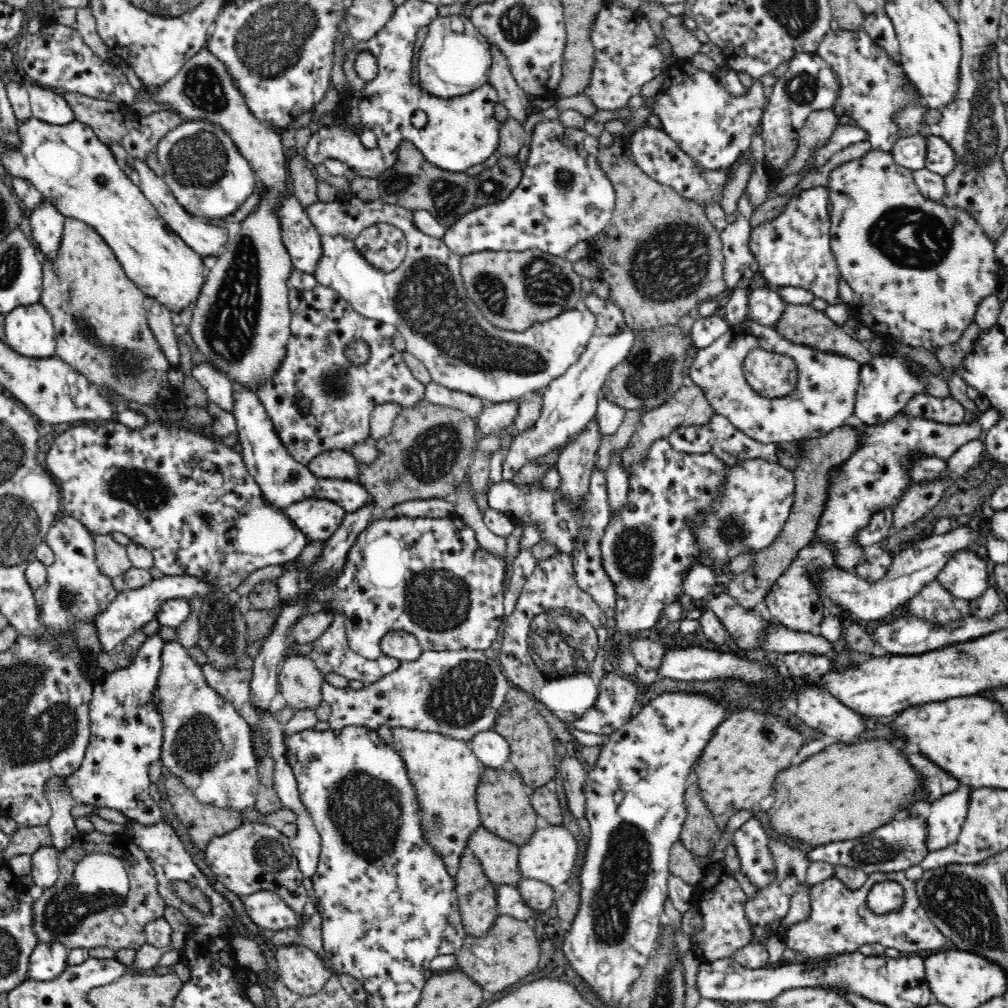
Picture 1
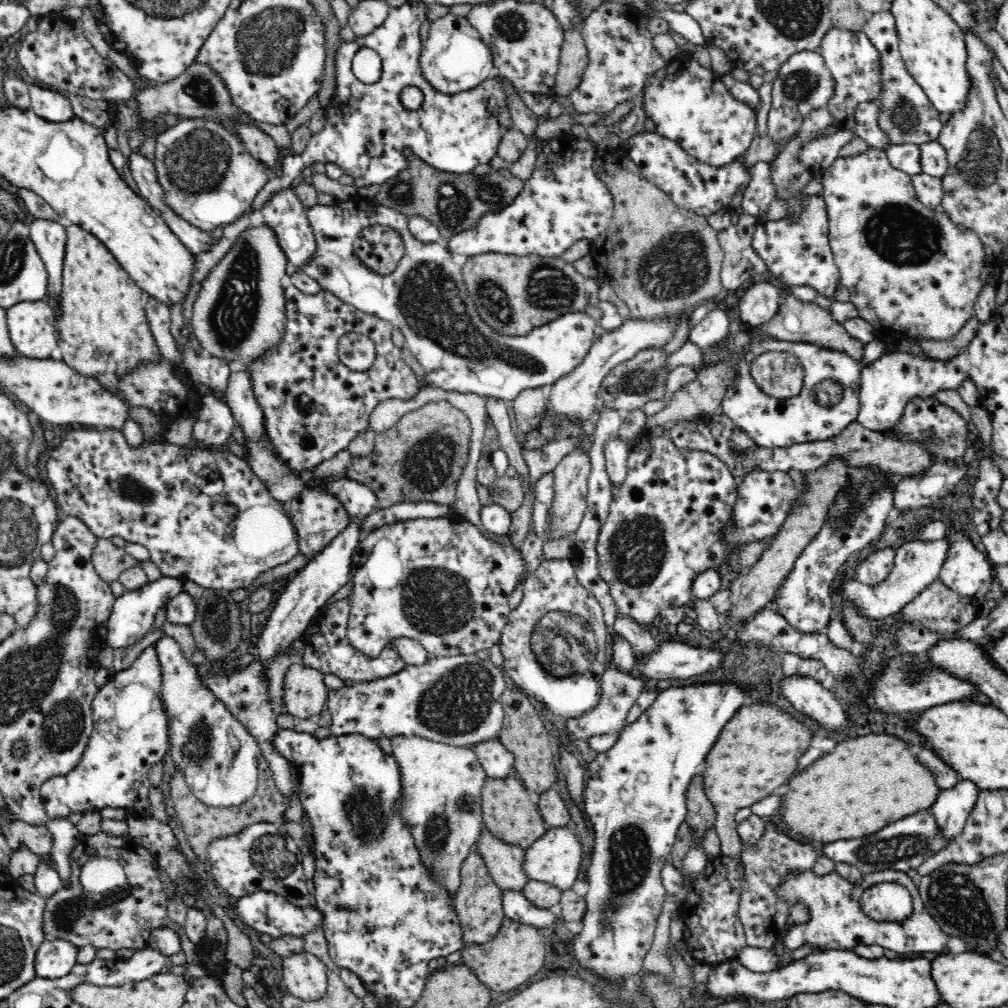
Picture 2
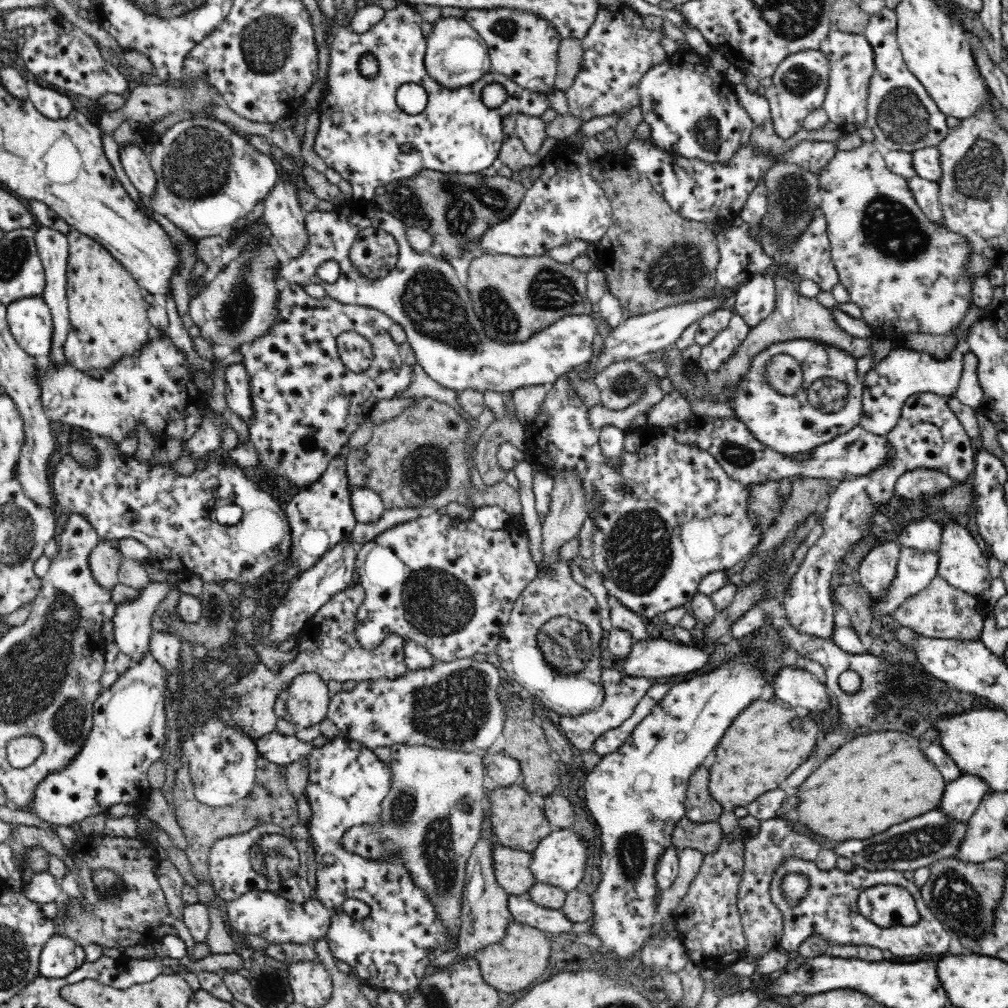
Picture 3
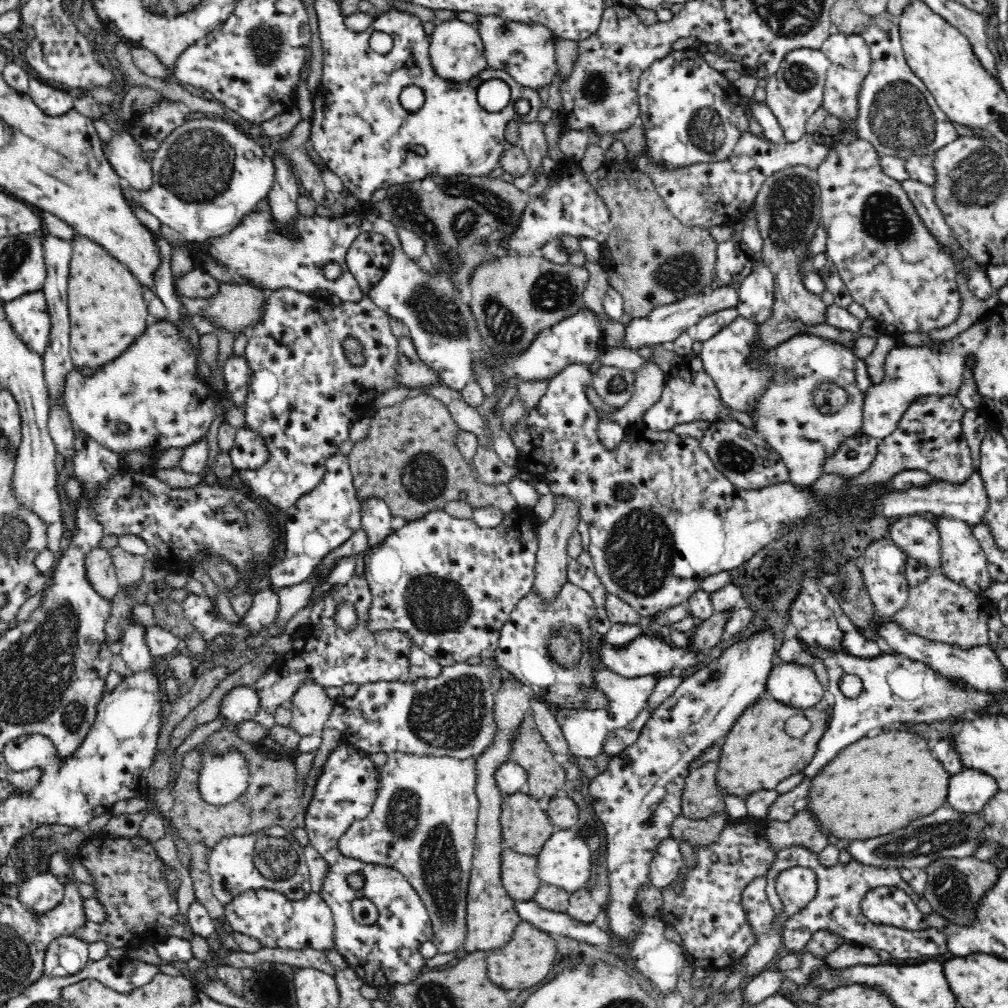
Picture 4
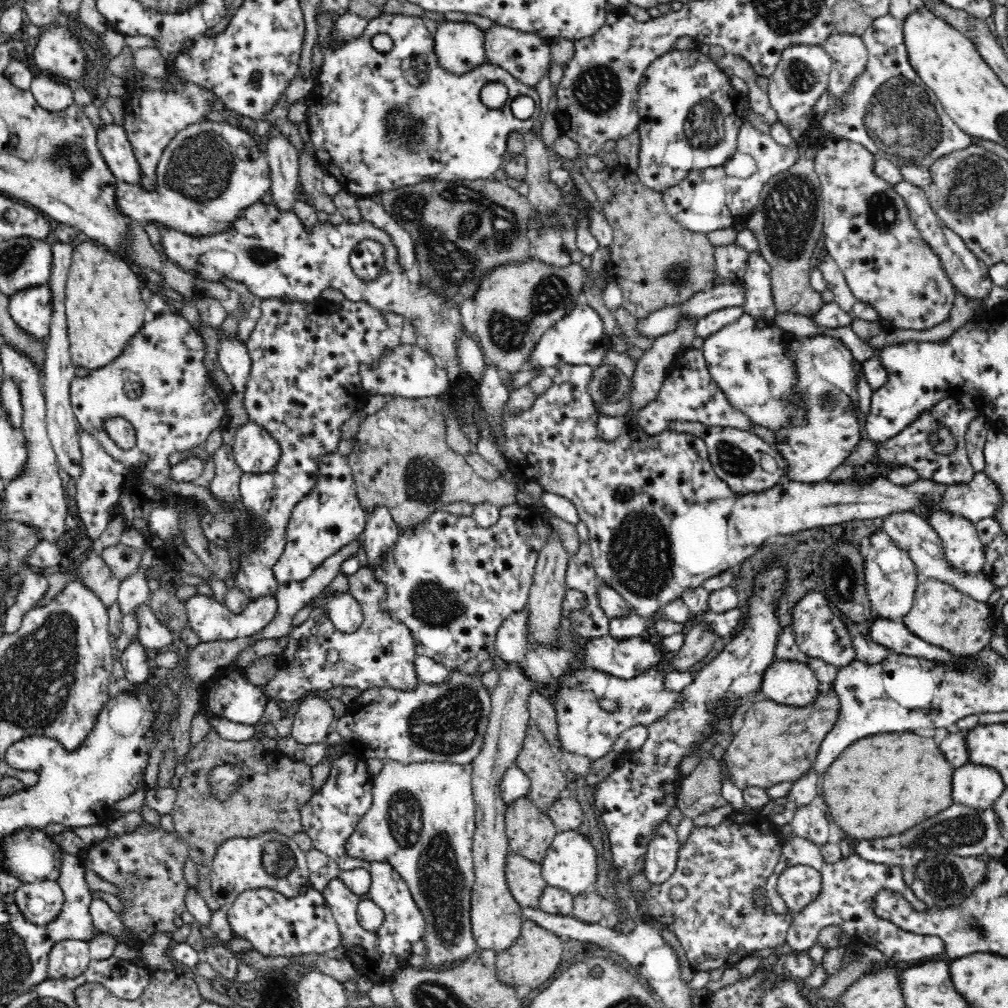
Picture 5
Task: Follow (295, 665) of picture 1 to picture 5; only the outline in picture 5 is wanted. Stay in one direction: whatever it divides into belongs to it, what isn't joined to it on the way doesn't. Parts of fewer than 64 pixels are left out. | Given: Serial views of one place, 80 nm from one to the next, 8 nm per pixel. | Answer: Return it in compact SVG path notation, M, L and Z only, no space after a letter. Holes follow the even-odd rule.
M316 696L302 701L293 719L291 736L300 744L326 744L327 736L334 730L334 711L327 701Z

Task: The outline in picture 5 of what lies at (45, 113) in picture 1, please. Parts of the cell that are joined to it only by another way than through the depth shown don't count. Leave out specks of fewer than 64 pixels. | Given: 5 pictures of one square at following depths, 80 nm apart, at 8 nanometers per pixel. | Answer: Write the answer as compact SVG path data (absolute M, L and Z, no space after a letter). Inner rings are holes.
M44 71L32 79L30 86L30 91L32 91L38 104L52 112L64 110L71 104L75 104L72 88L65 84L64 80L58 82L56 79Z

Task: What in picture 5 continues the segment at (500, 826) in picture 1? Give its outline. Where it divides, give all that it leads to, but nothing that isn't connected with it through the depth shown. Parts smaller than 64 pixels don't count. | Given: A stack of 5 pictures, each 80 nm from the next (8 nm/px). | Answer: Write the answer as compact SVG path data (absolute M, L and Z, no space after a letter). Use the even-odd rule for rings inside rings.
M522 798L505 813L505 825L509 851L522 855L524 858L541 863L550 850L558 831L553 820L547 813L540 811L529 799Z

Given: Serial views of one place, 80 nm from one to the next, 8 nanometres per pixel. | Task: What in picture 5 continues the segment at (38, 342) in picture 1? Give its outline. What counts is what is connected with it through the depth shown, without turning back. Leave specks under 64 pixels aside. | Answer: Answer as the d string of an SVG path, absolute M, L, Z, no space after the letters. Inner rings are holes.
M49 283L25 289L9 298L9 314L24 333L42 340L50 333L52 298Z

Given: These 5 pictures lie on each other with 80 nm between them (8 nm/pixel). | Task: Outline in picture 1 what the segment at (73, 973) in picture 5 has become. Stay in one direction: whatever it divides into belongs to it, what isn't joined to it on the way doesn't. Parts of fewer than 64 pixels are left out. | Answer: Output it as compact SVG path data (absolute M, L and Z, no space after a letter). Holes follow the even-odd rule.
M39 942L30 955L29 978L50 981L68 967L69 948L61 942Z

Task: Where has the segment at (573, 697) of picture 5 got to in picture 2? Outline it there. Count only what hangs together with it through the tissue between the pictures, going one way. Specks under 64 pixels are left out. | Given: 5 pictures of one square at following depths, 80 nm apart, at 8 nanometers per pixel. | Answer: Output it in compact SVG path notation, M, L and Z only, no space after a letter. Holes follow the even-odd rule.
M609 667L602 673L600 681L601 698L598 706L595 706L590 712L586 712L586 715L566 720L564 726L566 726L568 734L573 735L576 739L588 742L592 736L620 731L624 727L624 720L626 720L631 706L634 706L645 687L641 678L633 677L629 672L610 669Z

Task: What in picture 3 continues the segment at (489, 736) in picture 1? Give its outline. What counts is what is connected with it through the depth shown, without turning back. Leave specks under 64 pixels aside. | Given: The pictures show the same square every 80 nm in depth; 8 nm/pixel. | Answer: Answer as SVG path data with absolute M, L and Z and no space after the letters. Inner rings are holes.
M505 752L482 753L485 773L488 781L498 788L522 786L522 770L520 763Z

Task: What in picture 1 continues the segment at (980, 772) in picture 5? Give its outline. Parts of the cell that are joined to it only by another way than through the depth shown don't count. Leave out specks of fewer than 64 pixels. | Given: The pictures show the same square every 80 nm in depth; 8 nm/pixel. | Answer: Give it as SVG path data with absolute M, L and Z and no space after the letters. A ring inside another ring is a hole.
M960 784L951 794L944 794L932 802L932 810L927 820L928 840L926 840L930 851L947 848L959 838L968 815L970 798L972 788Z

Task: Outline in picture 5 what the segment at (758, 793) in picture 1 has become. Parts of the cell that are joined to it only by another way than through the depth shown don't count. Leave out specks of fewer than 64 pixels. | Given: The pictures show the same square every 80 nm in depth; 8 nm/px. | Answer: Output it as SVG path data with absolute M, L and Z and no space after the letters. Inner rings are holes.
M830 683L821 685L814 702L806 706L781 705L766 698L748 706L743 726L732 736L725 752L725 764L734 785L738 789L768 789L782 782L794 784L800 776L812 770L824 736L834 728L840 705L833 683ZM794 723L804 724L801 733L790 731Z

